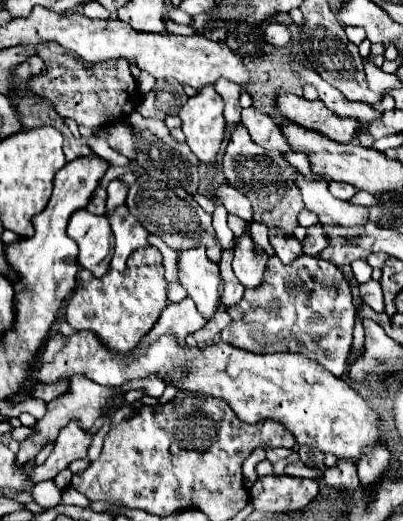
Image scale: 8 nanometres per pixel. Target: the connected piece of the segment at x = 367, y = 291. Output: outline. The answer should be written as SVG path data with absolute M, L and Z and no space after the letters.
M368 281L364 285L360 285L360 299L364 303L368 303L378 315L384 313L384 299L382 299L382 291L380 291L380 283L378 281Z

